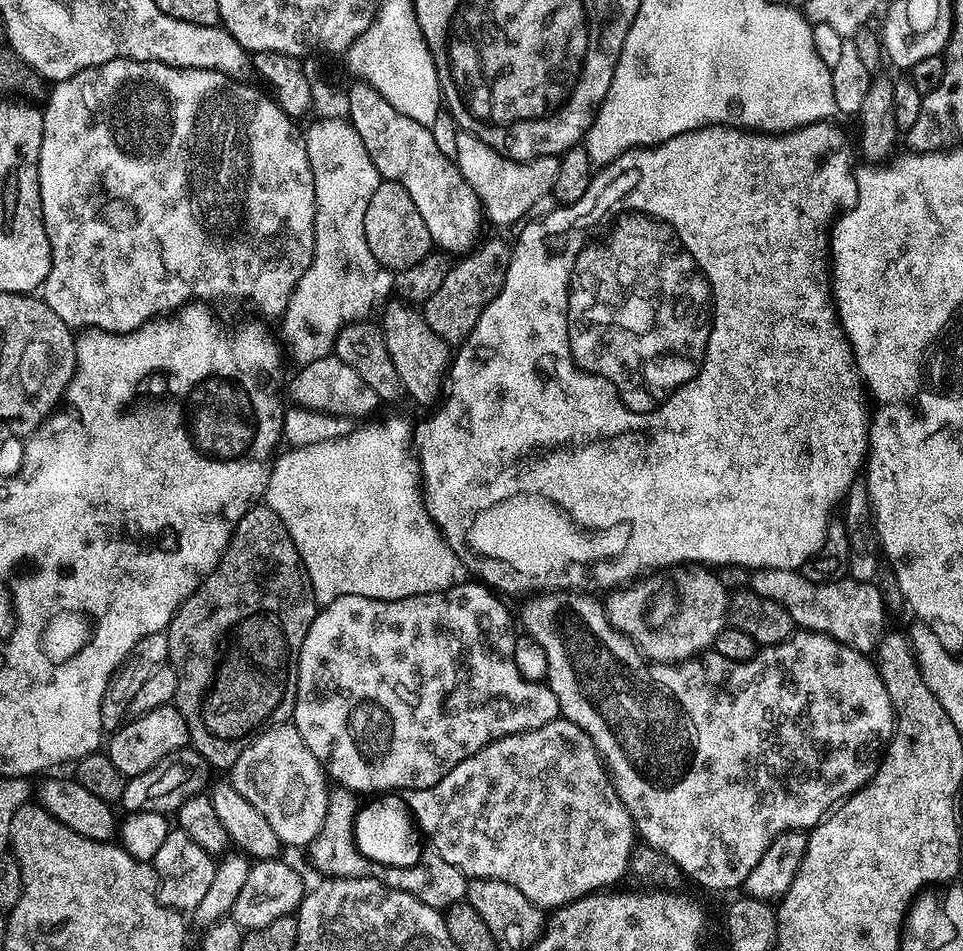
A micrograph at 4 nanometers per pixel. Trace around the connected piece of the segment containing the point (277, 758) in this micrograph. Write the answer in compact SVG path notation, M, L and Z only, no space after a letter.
M294 727L269 728L249 739L232 763L230 775L232 788L270 822L281 845L293 844L291 847L296 850L311 845L320 833L324 819L330 815L328 792L324 789L325 769Z

